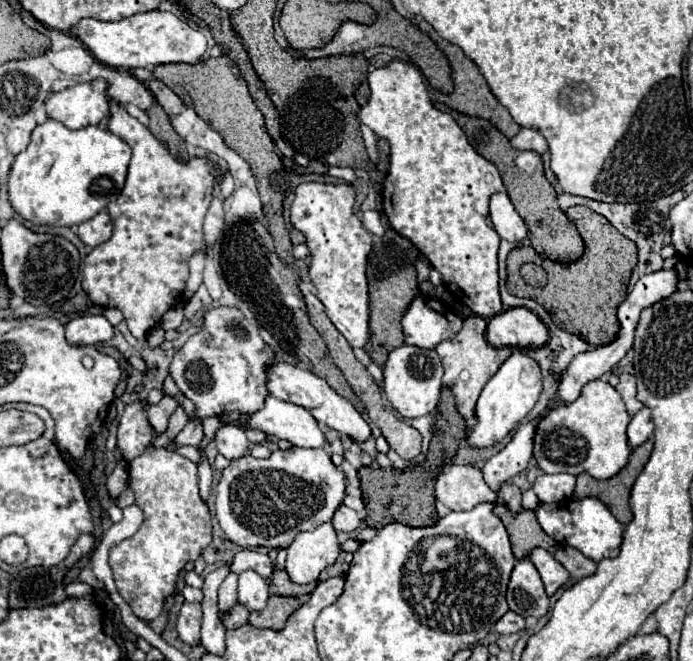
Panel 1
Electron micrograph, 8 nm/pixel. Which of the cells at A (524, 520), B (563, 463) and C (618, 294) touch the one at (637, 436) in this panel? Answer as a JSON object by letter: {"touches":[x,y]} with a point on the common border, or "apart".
{"A":"apart","B":{"touches":[627,434]},"C":"apart"}

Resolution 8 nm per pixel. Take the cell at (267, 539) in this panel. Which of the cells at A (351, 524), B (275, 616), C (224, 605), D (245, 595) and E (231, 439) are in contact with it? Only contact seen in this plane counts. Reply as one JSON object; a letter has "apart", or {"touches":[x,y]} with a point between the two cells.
{"A":{"touches":[336,511]},"B":"apart","C":"apart","D":"apart","E":{"touches":[239,457]}}

